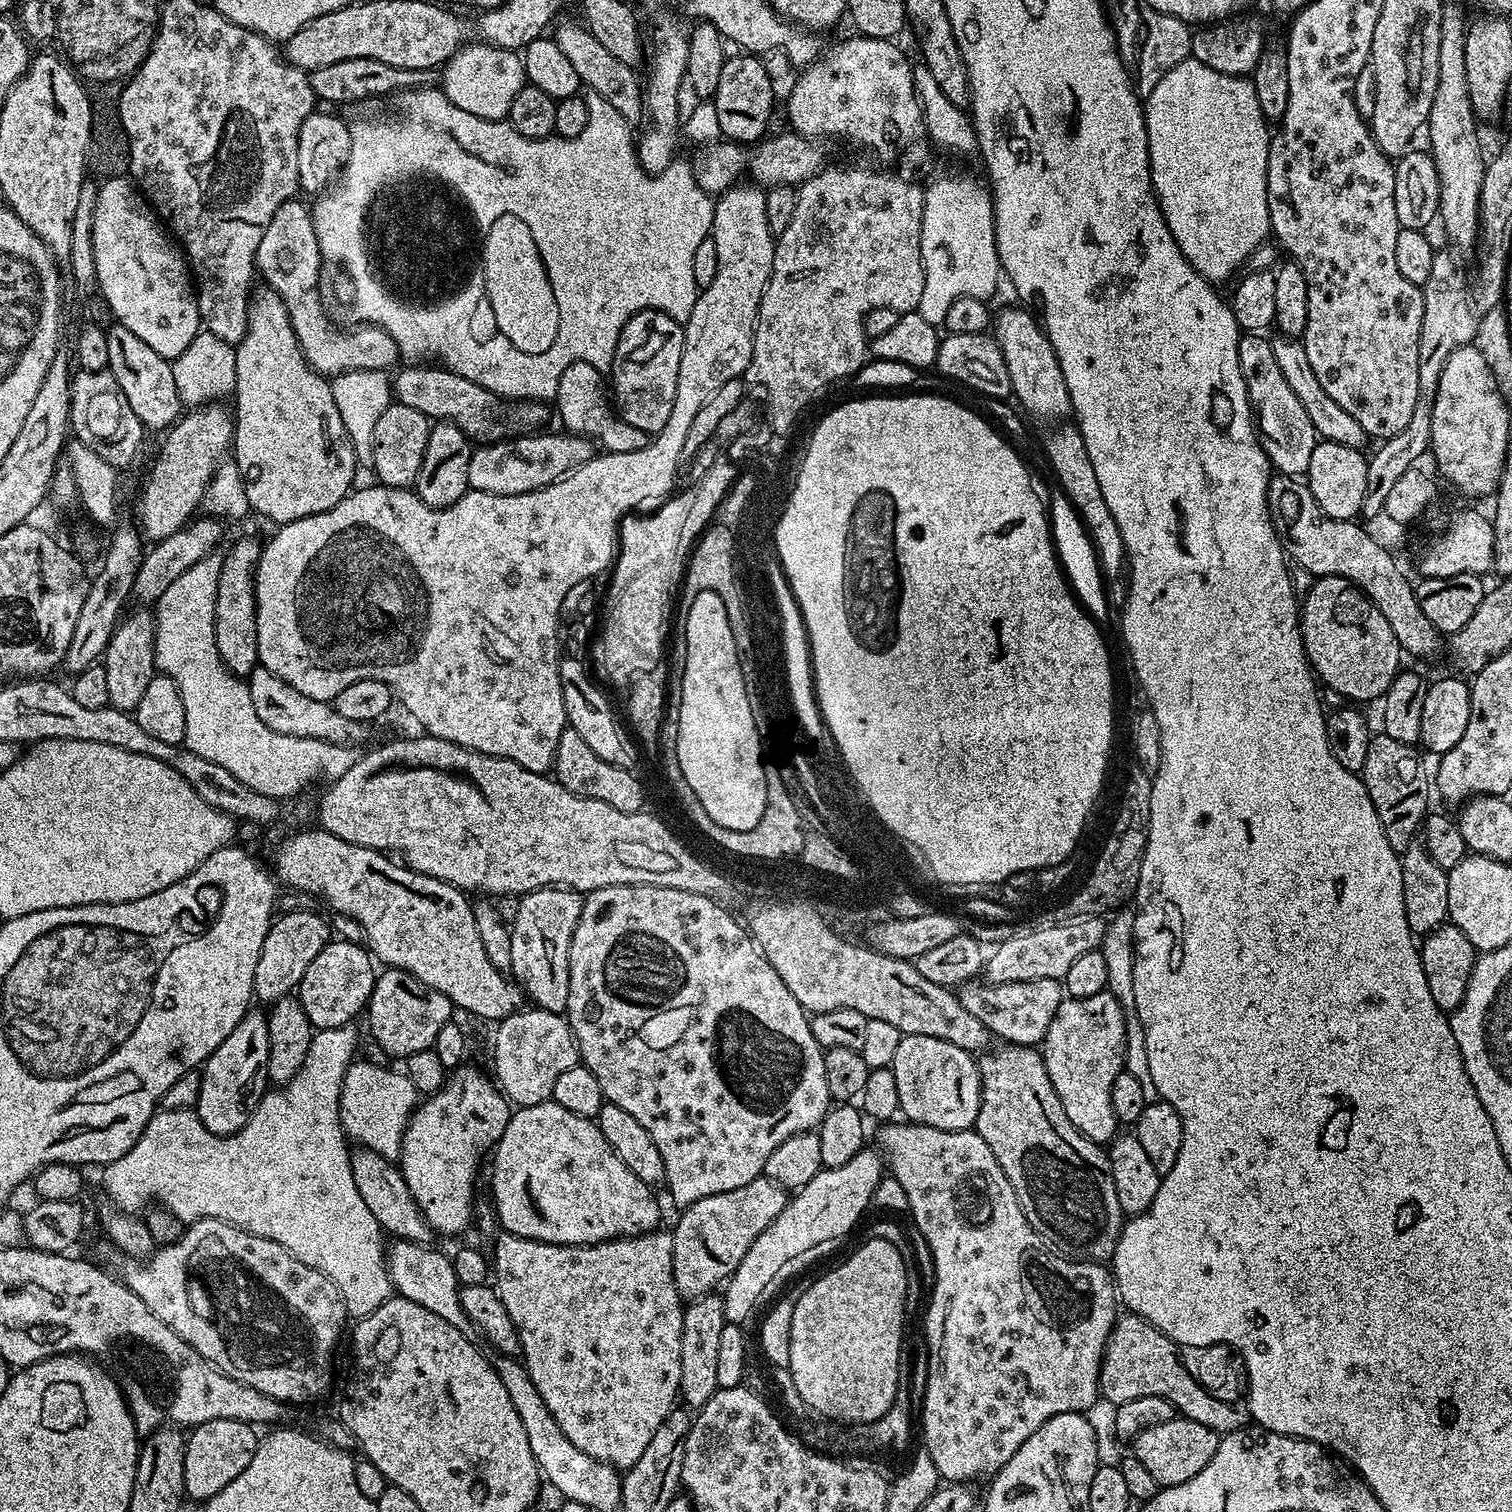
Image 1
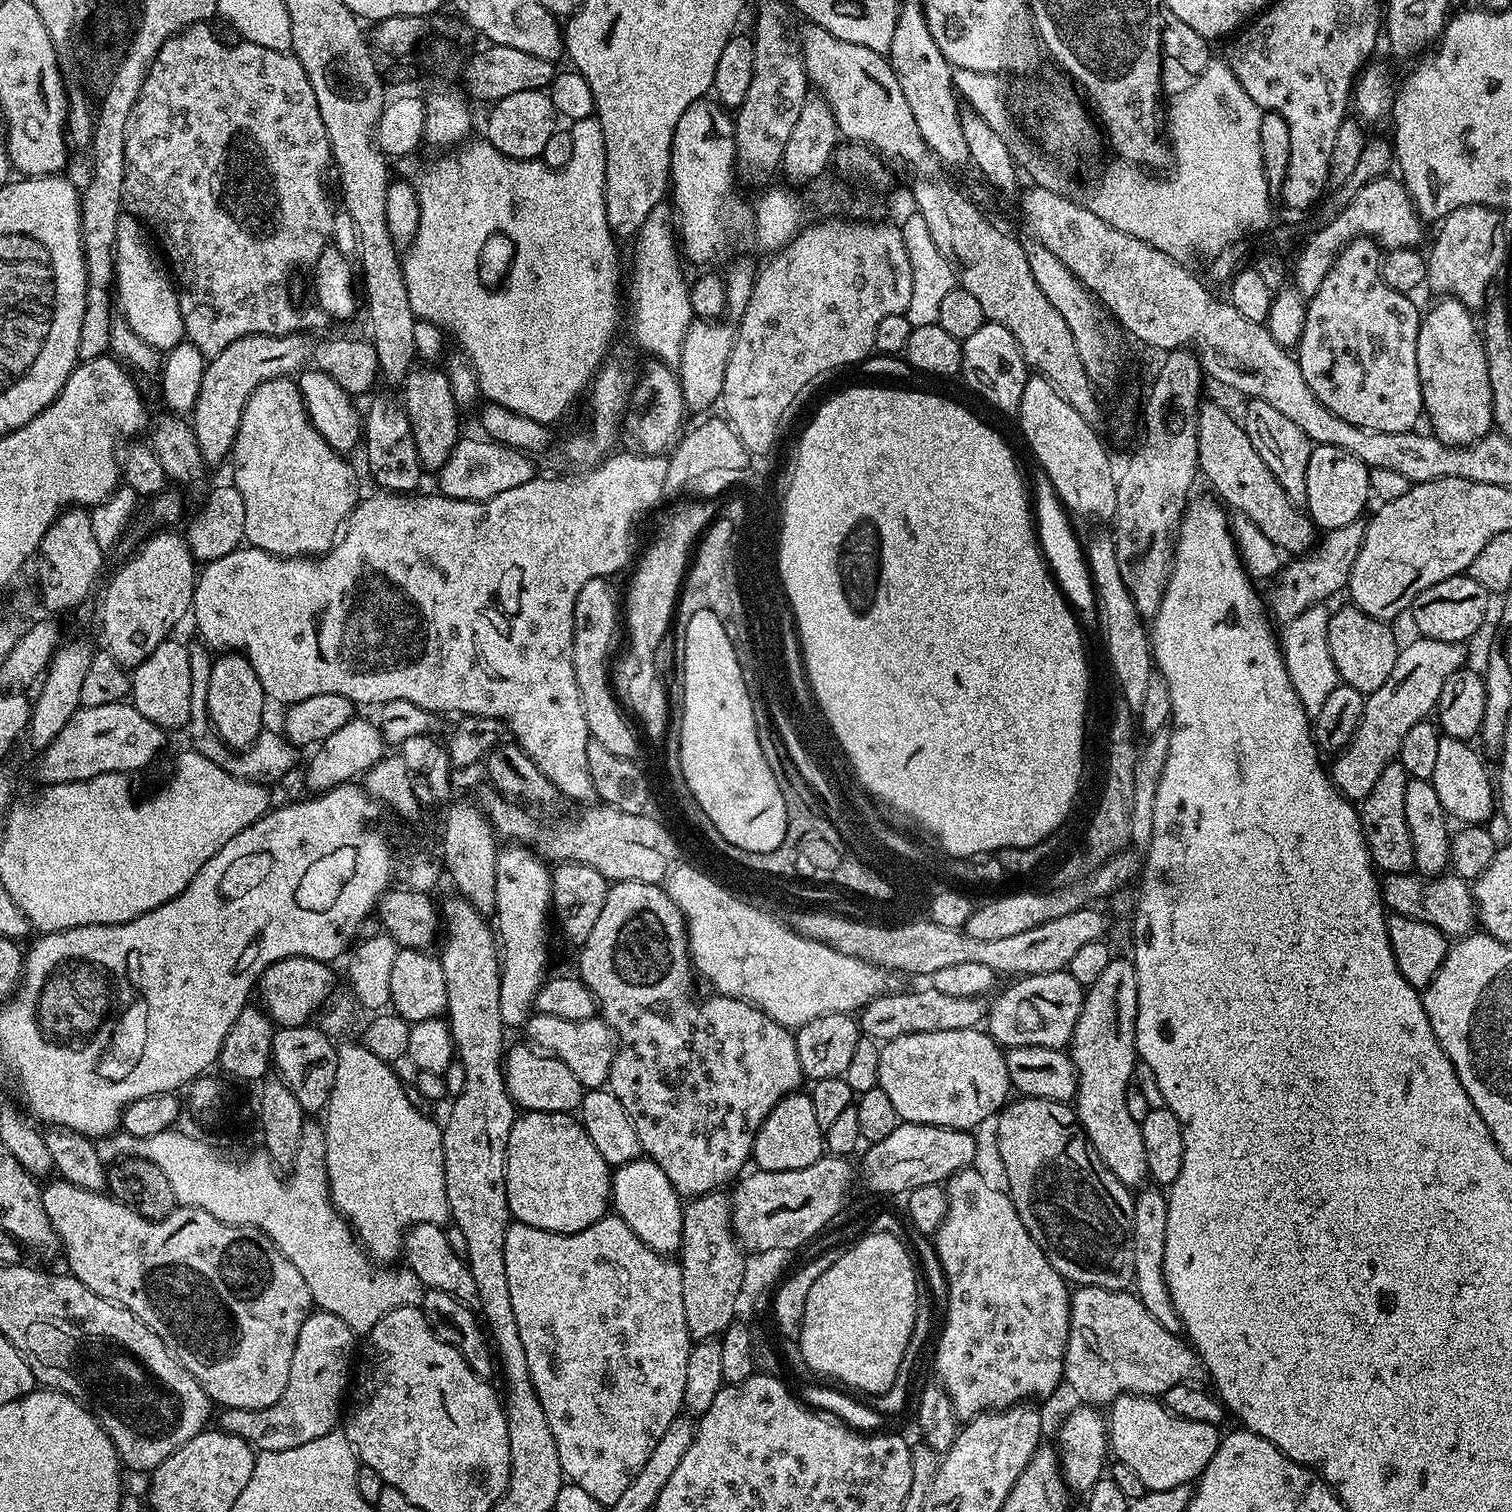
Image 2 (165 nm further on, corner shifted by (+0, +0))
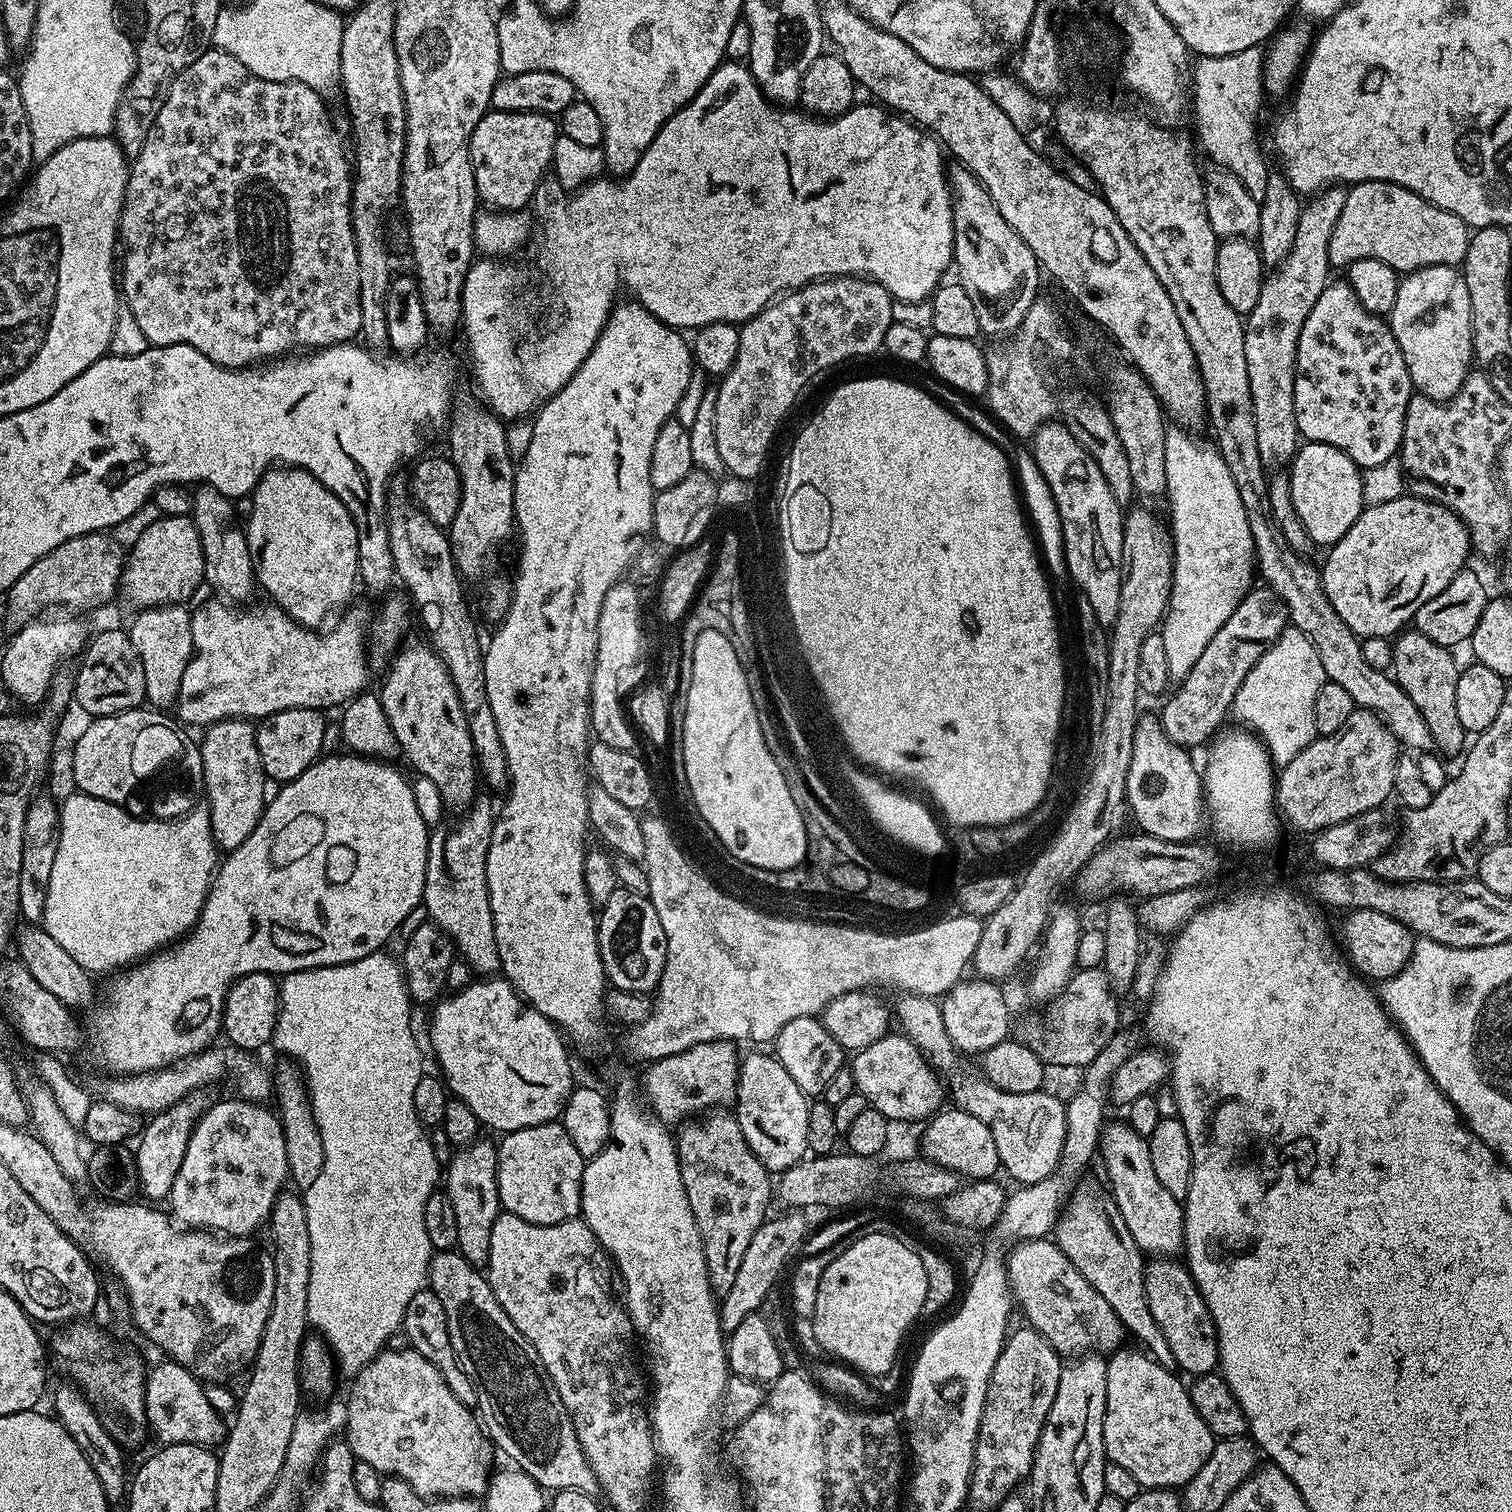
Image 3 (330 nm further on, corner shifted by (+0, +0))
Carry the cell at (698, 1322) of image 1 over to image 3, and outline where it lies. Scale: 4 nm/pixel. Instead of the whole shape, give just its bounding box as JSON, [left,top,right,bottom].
[674,1110,774,1294]

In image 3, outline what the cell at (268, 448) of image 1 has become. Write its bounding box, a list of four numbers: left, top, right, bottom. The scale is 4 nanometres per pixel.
[244,466,359,630]

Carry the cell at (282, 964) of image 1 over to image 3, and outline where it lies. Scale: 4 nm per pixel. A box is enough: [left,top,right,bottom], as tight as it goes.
[134,1091,210,1201]

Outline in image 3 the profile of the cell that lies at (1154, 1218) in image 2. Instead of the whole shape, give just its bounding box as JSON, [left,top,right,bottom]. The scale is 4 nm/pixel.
[1145,1258,1220,1378]

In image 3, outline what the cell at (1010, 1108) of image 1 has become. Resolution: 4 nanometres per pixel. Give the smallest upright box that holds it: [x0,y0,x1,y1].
[1054,1187,1176,1368]

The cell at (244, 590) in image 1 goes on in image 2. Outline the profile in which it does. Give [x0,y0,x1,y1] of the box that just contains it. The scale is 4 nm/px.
[206,651,266,749]

